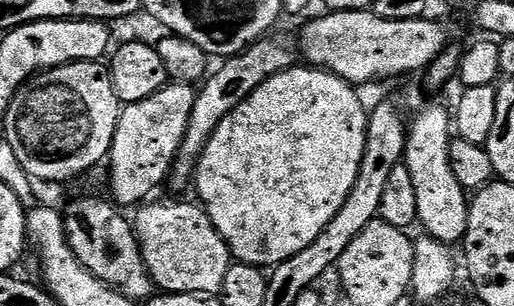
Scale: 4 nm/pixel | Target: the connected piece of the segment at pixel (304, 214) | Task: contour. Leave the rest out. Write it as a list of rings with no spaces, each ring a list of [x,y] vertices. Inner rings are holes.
[[[297,64],[250,92],[214,128],[214,136],[210,136],[196,166],[195,197],[224,237],[233,259],[261,268],[282,264],[290,256],[298,256],[302,248],[310,248],[326,224],[338,216],[338,208],[346,204],[346,196],[350,196],[354,180],[358,180],[358,168],[366,148],[369,111],[366,106],[364,110],[355,93],[359,94],[352,83],[342,81],[338,75]]]

